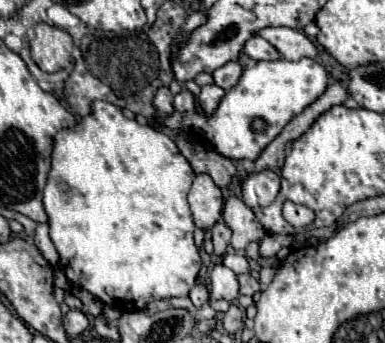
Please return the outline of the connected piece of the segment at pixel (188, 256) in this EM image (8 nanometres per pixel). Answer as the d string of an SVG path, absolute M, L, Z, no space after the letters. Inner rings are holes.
M94 101L92 105L92 113L84 119L80 119L80 123L72 129L64 129L54 137L54 151L52 151L52 171L48 175L48 185L44 189L44 207L48 213L48 225L50 225L50 239L56 247L56 251L60 253L60 267L64 271L64 275L68 277L68 281L76 287L84 287L88 289L96 299L100 299L104 305L110 305L118 311L142 311L146 309L146 305L150 301L158 301L158 299L172 299L172 297L186 297L188 291L192 289L202 259L198 253L198 247L194 243L194 221L192 221L192 213L188 207L187 195L190 185L194 181L194 171L190 167L190 163L182 157L182 153L178 151L176 143L164 135L162 131L158 131L156 127L148 127L148 125L140 125L134 119L128 119L122 115L122 111L106 101Z

